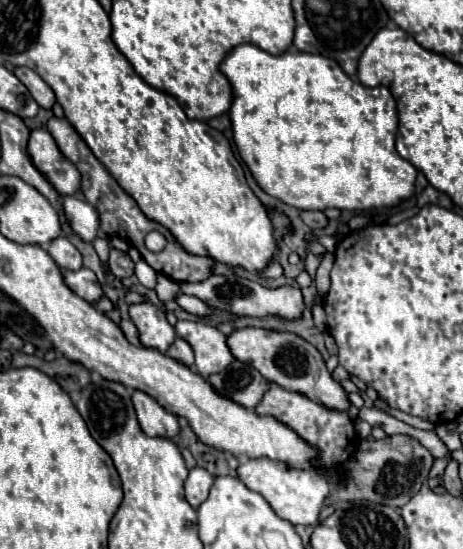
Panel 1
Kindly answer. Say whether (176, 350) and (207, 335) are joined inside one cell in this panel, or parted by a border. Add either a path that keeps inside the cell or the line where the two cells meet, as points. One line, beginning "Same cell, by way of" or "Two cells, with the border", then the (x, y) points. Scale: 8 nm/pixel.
Two cells, with the border (176, 335), (179, 335), (182, 339), (187, 340), (187, 342), (189, 342), (189, 344), (191, 345), (191, 348), (194, 352), (193, 368)

